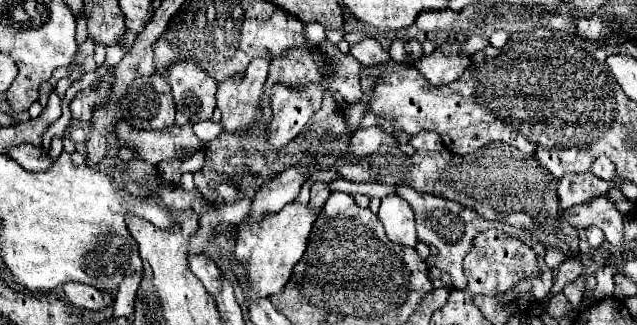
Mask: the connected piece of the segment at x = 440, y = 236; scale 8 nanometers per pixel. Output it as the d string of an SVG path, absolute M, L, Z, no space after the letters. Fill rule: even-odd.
M399 185L397 195L403 197L403 199L413 207L415 221L417 221L419 241L423 241L423 243L427 243L427 245L435 245L435 247L439 249L439 261L435 263L435 267L441 269L441 271L445 271L445 273L449 273L451 283L453 283L455 289L465 289L467 277L465 277L465 273L463 273L463 259L465 259L465 255L471 251L473 239L475 239L481 231L497 229L497 227L499 227L499 221L483 219L477 211L473 211L473 209L469 209L469 207L463 207L463 205L457 203L457 201L449 201L449 199L443 199L443 197L433 197L433 195L429 195L429 193L415 191L413 187ZM437 209L441 209L441 213L431 213L431 211L437 211Z

